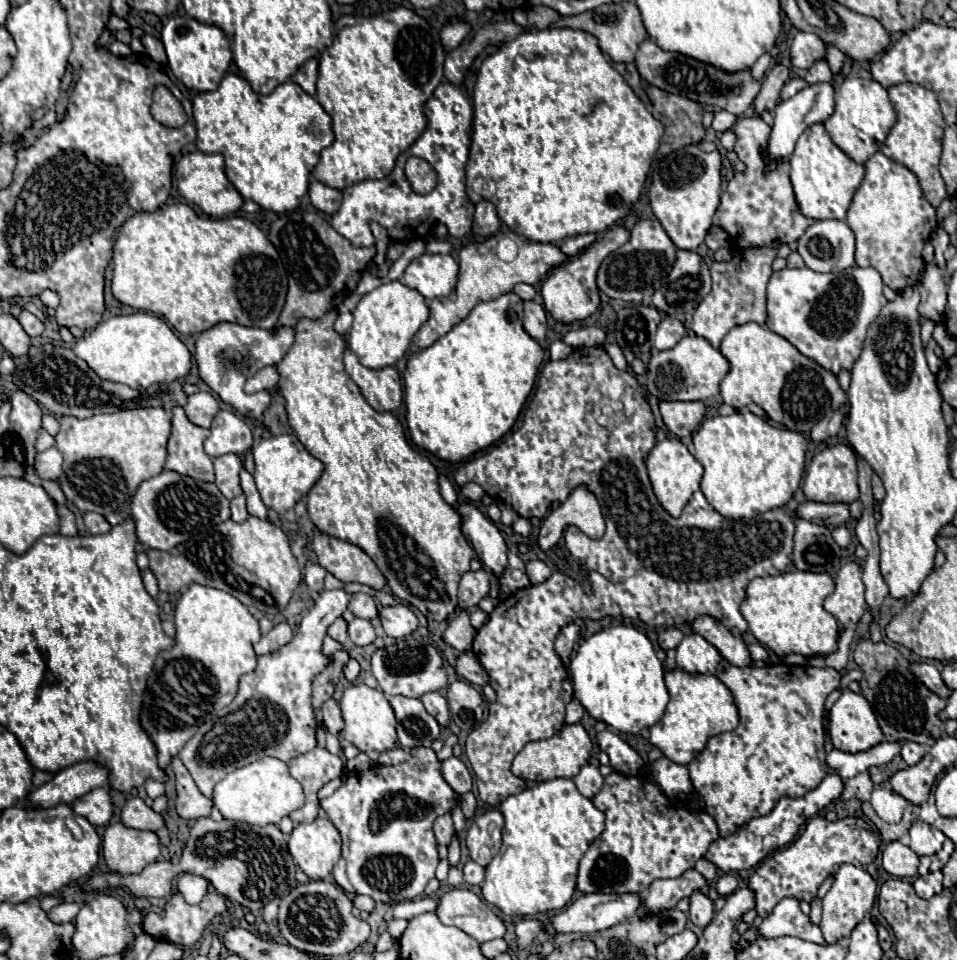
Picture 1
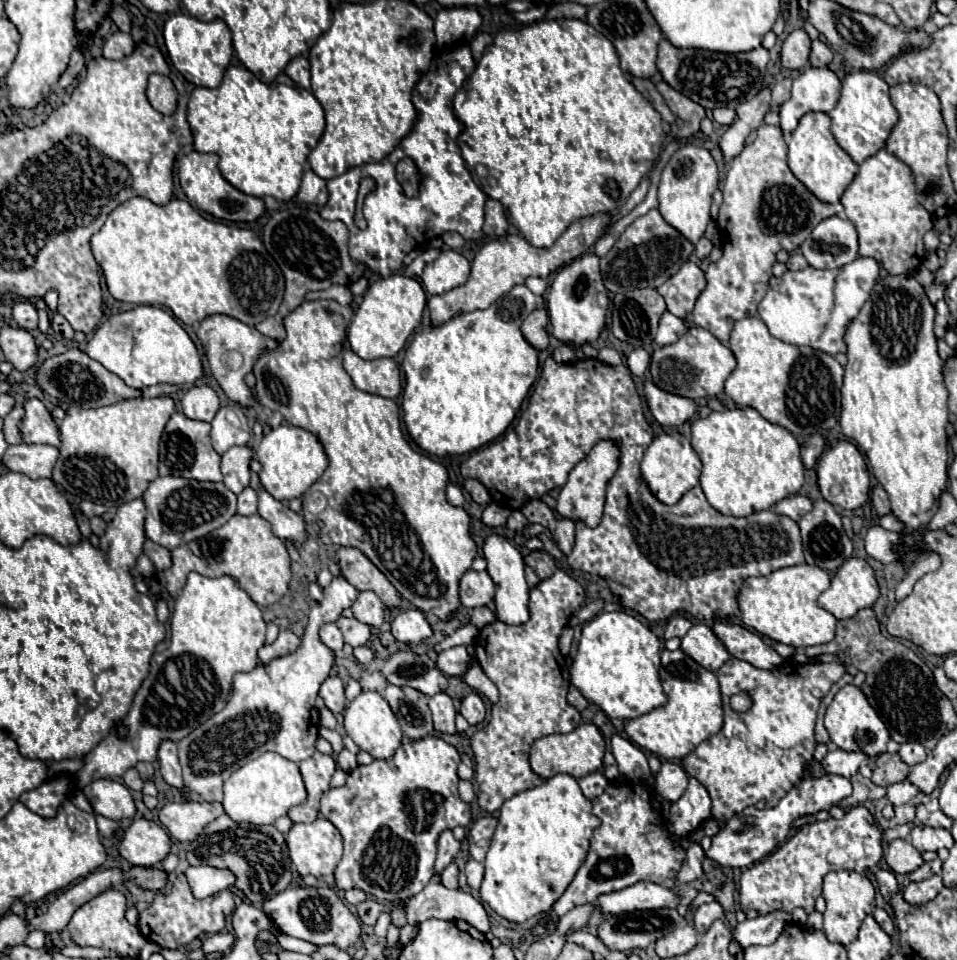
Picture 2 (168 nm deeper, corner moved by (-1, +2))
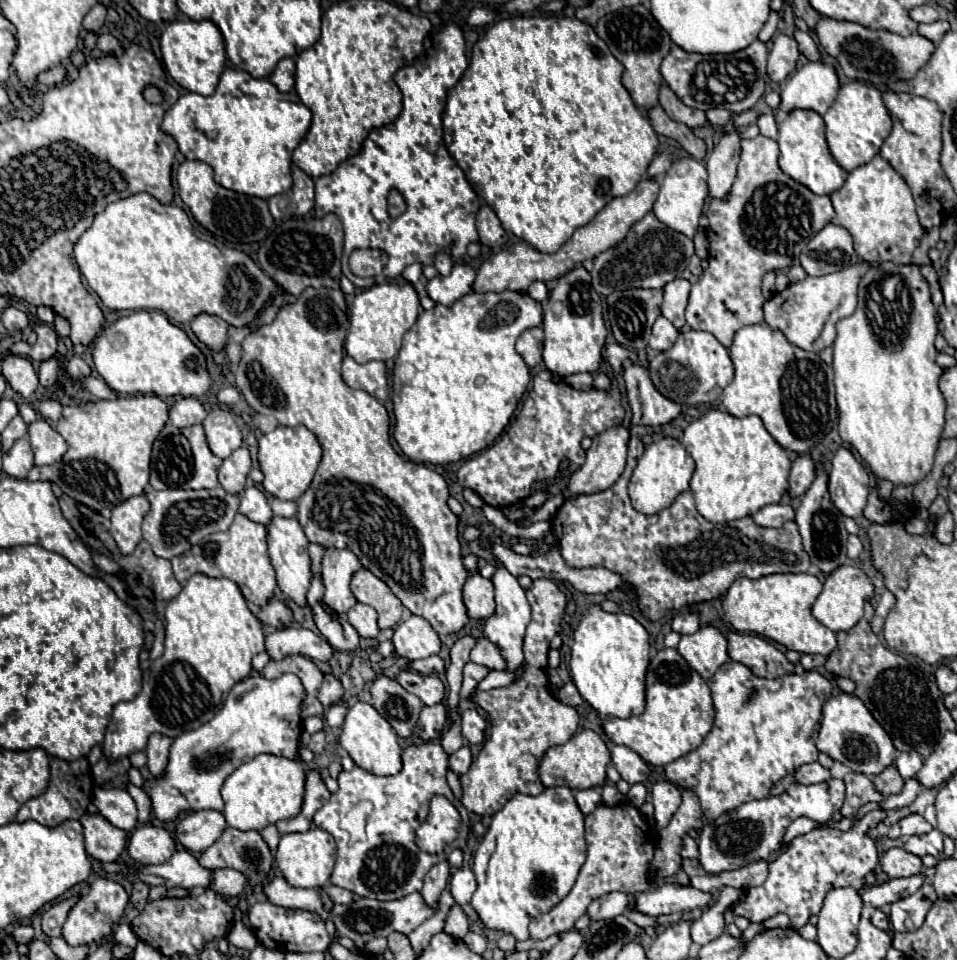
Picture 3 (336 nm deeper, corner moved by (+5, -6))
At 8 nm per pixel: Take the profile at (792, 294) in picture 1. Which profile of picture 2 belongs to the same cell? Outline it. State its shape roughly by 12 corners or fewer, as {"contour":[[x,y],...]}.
{"contour":[[873,258],[771,276],[769,332],[831,356],[879,278]]}

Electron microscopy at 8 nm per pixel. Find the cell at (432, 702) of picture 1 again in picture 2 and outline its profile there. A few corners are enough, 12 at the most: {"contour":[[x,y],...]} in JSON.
{"contour":[[445,692],[429,700],[435,730],[455,734],[457,710]]}

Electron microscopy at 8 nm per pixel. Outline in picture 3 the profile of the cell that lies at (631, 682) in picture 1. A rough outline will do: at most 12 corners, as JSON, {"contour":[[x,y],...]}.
{"contour":[[587,608],[571,678],[599,716],[643,712],[649,634]]}

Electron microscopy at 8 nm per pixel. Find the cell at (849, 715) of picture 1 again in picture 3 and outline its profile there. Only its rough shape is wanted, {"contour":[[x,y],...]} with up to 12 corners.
{"contour":[[853,694],[823,704],[819,752],[865,776],[893,764],[889,734]]}

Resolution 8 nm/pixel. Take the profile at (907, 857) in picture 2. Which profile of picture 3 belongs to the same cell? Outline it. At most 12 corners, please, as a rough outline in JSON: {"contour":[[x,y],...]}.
{"contour":[[891,848],[881,858],[889,878],[915,876],[921,858],[903,848]]}

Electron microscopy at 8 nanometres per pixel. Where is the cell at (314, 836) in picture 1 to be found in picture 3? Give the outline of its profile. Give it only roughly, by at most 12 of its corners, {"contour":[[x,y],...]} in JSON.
{"contour":[[321,828],[285,834],[275,864],[295,888],[323,888],[335,840]]}

